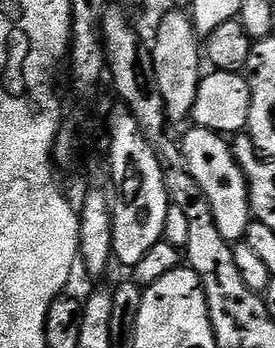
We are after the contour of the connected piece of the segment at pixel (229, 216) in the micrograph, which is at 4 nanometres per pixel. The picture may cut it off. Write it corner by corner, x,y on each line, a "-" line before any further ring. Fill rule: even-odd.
191,127
191,130
181,137
181,144
189,175
197,179
197,187
201,187
205,199
209,199
209,211
213,211
213,223
217,223
221,239
232,243
242,242
247,236
247,228
253,218
249,203
249,187
231,150
232,142
222,133

